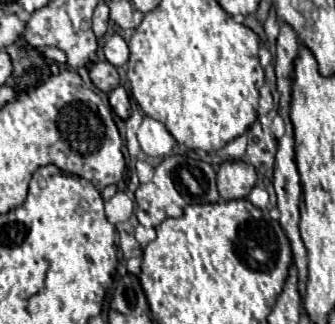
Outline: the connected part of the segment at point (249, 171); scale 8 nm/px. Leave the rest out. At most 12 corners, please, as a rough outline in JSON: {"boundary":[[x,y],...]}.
{"boundary":[[225,161],[217,171],[223,199],[243,199],[257,181],[255,167]]}

